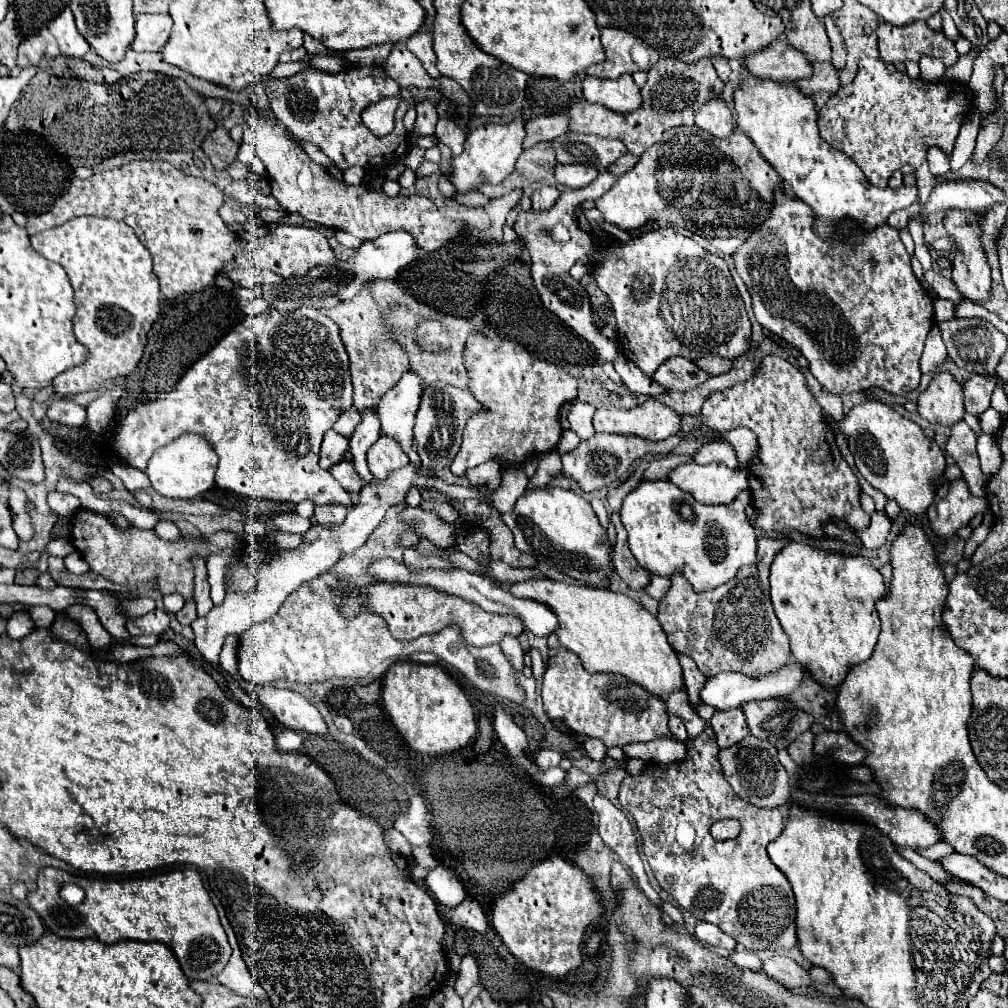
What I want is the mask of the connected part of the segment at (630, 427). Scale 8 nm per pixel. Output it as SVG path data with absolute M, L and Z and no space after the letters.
M647 399L629 411L597 409L593 427L603 433L623 433L649 441L663 441L681 433L681 415L655 399Z

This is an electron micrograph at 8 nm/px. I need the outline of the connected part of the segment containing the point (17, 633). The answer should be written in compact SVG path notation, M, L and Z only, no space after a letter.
M13 613L11 617L13 617L13 623L7 623L7 635L11 639L19 641L19 639L27 637L35 629L35 625L31 623L31 619L25 613Z

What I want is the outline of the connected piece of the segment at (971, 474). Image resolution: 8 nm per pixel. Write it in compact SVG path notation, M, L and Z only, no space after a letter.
M959 421L951 427L951 437L947 441L945 451L963 471L963 477L969 483L971 493L977 495L977 497L985 497L987 477L979 469L975 443L977 443L977 435L971 431L971 427L965 421Z

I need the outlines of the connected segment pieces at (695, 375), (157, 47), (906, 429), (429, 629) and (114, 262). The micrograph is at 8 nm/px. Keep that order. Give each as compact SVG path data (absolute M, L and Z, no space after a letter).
M671 357L651 375L651 379L663 385L667 391L683 391L701 385L705 379L709 379L709 375L699 371L699 367L695 369L693 361L689 359Z
M137 15L135 39L131 49L135 51L161 51L171 37L169 15Z
M881 401L855 405L841 419L839 427L855 457L859 473L869 481L869 485L895 499L901 509L915 515L925 513L933 503L931 481L935 479L935 489L943 483L941 475L945 471L945 455L939 447L931 447L931 439L925 437L923 429Z
M375 583L375 585L359 587L359 589L363 595L367 595L365 599L367 609L375 615L381 615L391 635L401 641L413 641L427 633L439 633L445 627L456 624L460 627L460 633L468 644L483 647L491 643L499 643L503 635L519 635L523 631L523 623L513 615L487 613L473 603L437 593L431 587L401 585L401 583Z
M77 217L65 225L31 235L31 245L45 259L59 263L69 275L71 285L75 289L75 307L77 307L73 319L73 333L77 341L89 349L89 356L83 366L68 369L53 380L54 390L63 397L75 395L99 389L103 382L111 381L119 375L129 375L143 355L147 333L159 317L159 303L161 303L161 291L153 273L151 255L139 243L131 227L115 219Z

